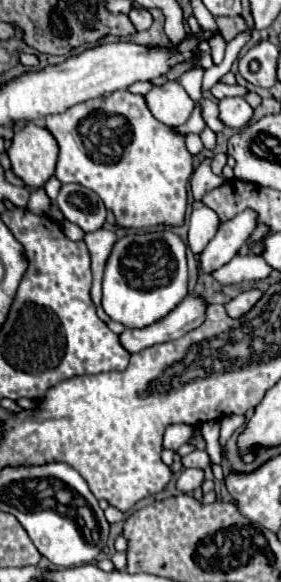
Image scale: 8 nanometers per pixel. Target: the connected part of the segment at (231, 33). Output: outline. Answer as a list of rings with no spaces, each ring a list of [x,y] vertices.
[[[235,16],[235,18],[217,18],[217,24],[219,24],[219,30],[223,34],[223,38],[229,42],[231,38],[235,38],[239,32],[245,30],[245,20],[241,16]]]

